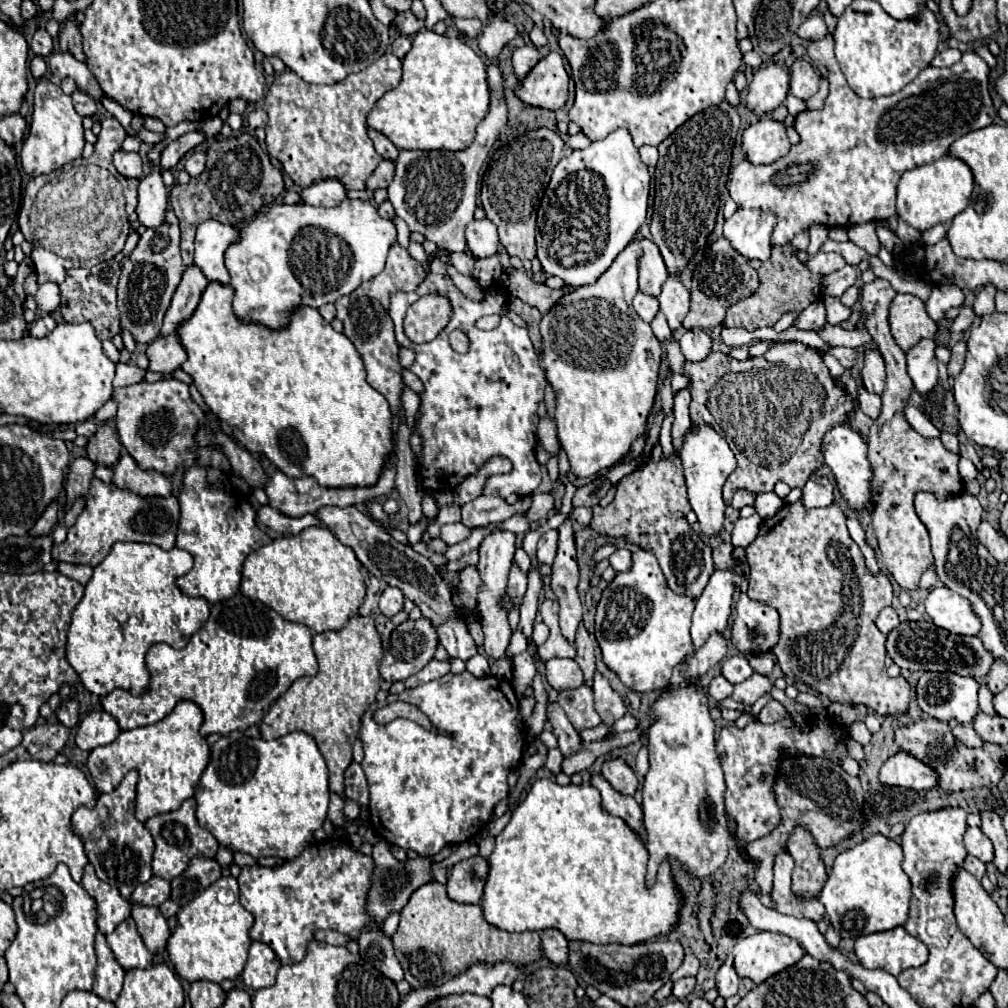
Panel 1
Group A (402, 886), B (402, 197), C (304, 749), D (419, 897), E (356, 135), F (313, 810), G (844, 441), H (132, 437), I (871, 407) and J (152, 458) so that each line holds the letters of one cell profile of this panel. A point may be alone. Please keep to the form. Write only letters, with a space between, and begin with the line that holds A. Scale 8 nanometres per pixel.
A
B
C F
D
E
G
H J
I

